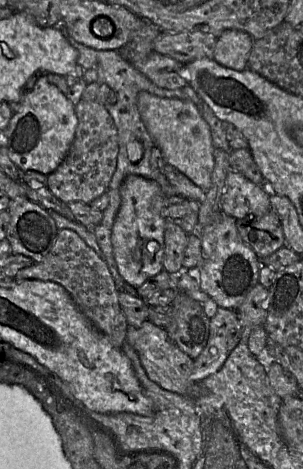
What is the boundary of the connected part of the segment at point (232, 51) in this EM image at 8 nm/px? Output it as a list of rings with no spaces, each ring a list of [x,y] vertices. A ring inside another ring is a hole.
[[[227,29],[216,36],[212,58],[223,67],[241,71],[247,68],[252,46],[251,35],[241,30]]]

